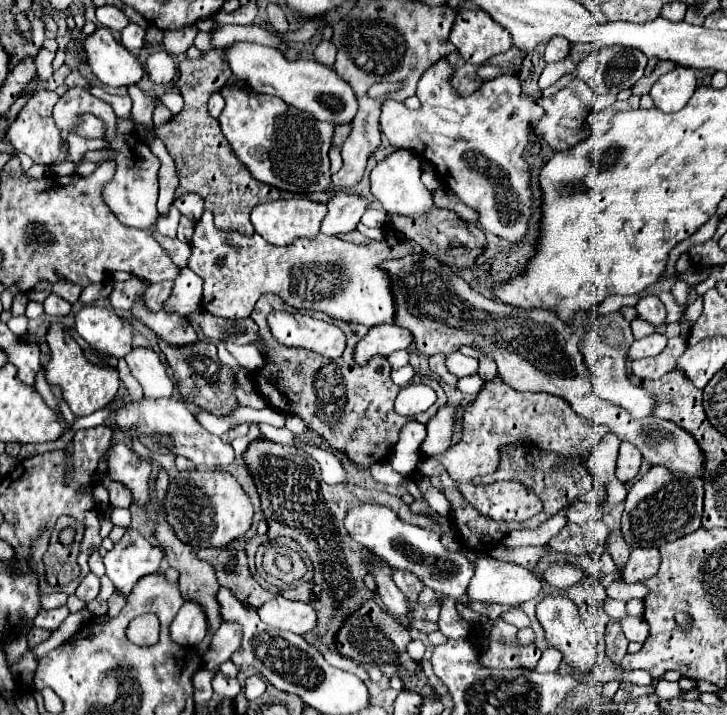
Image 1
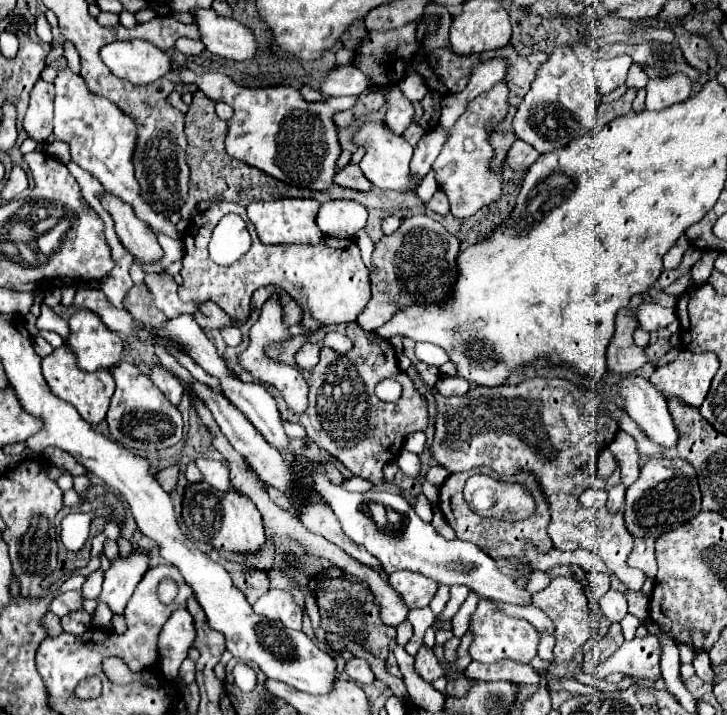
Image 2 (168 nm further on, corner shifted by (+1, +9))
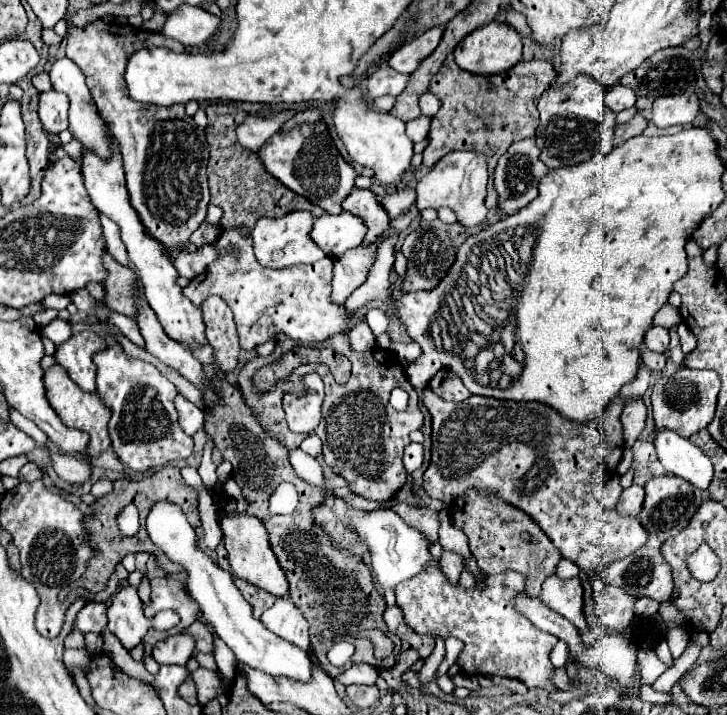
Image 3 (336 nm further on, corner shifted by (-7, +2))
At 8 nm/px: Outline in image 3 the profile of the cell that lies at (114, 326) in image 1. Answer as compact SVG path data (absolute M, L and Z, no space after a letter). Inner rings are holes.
M82 331L72 335L68 341L58 345L56 363L68 369L72 381L76 381L84 391L96 391L96 365L92 357L100 353L106 341L94 331Z

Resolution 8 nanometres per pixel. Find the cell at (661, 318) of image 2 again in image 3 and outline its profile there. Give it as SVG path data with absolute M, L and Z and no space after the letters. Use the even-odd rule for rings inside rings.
M652 327L646 337L644 337L644 343L648 349L652 351L658 351L658 353L664 353L668 349L668 343L670 343L670 337L668 337L668 329L664 327Z

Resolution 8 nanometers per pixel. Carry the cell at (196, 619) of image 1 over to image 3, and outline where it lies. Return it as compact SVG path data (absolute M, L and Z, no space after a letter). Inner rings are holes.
M178 633L158 641L152 649L152 657L160 665L186 665L186 661L196 651L196 641L192 635Z

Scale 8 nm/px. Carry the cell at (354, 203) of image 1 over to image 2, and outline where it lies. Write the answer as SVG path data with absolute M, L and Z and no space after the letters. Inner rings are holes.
M332 200L320 206L316 224L324 236L330 238L354 238L366 228L368 210L352 200Z

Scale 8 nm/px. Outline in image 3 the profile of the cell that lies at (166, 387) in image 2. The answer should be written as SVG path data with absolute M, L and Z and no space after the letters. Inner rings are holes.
M176 395L174 405L176 405L176 411L180 415L180 419L178 419L180 421L180 427L188 435L194 435L198 429L204 427L204 413L194 403L190 403L186 397Z

